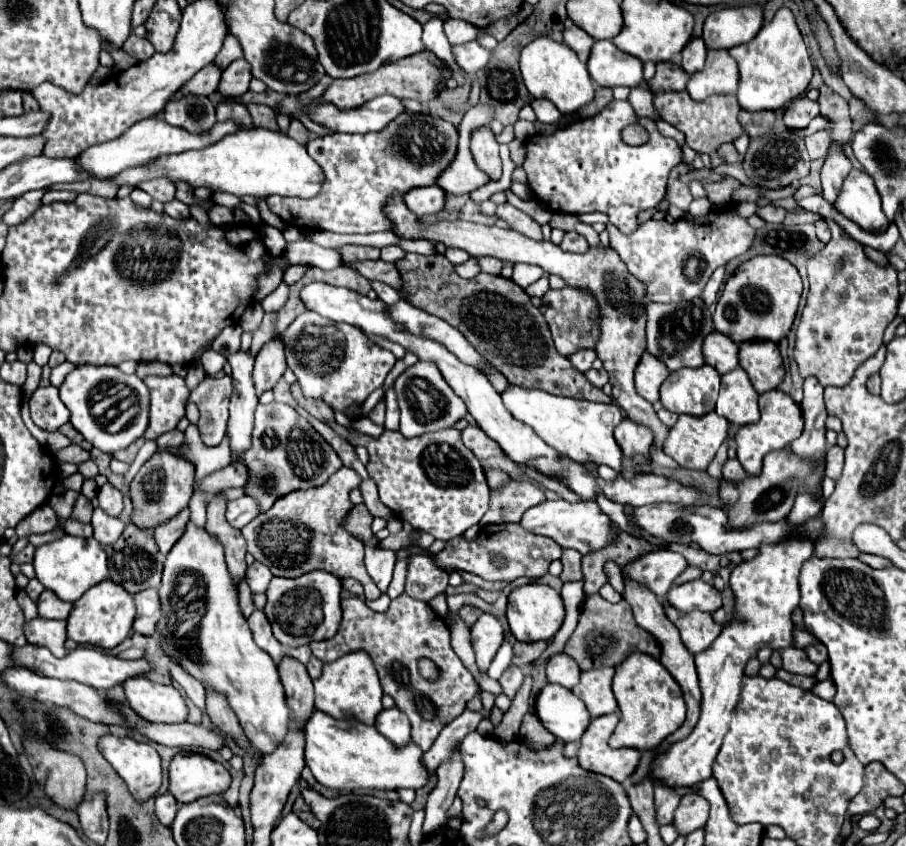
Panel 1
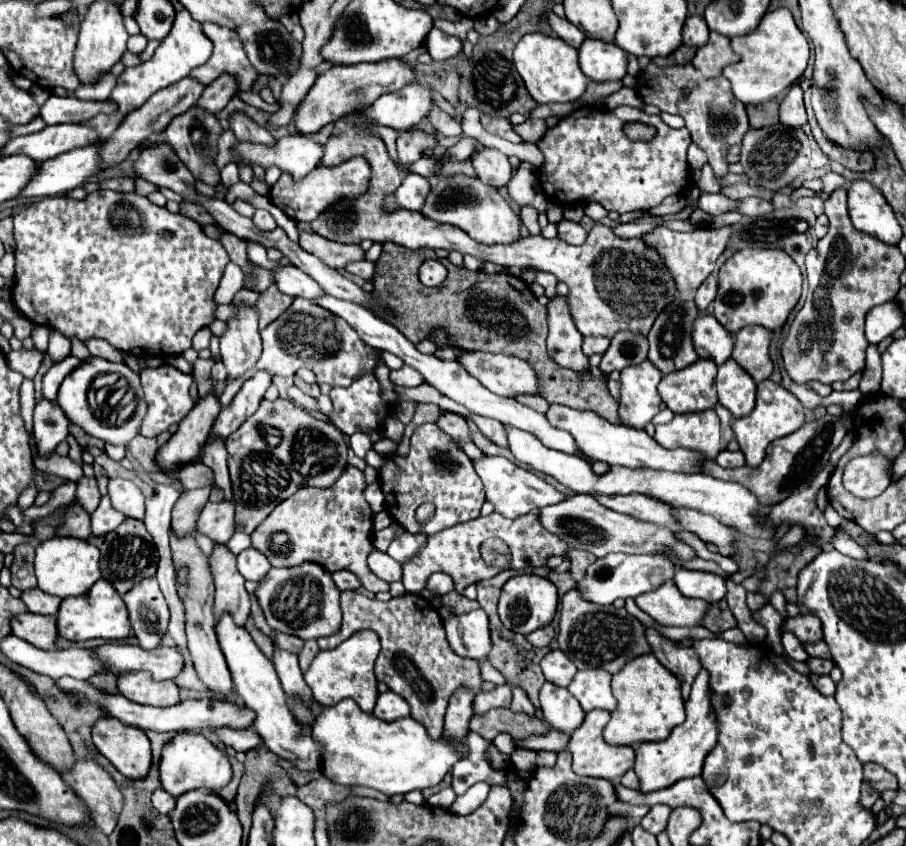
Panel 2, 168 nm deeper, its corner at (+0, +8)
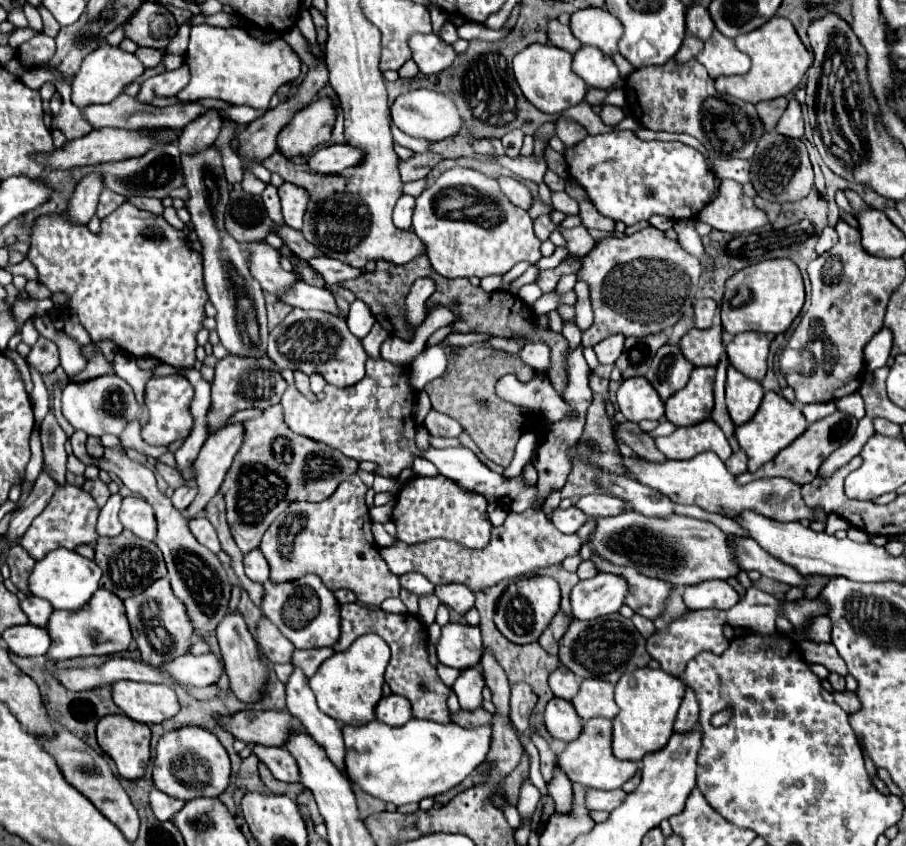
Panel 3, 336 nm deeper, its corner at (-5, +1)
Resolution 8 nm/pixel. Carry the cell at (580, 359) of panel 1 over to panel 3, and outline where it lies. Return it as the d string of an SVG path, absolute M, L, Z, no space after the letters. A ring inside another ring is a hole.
M614 334L614 336L606 338L606 340L602 340L600 344L596 344L594 352L598 356L598 362L600 364L614 364L618 360L618 356L622 354L624 340L626 340L624 334Z

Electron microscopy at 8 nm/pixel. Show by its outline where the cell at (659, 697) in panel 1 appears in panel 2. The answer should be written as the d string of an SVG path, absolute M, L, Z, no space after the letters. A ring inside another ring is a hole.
M651 653L629 661L629 665L613 675L611 687L617 699L617 709L611 713L611 721L603 731L603 737L609 745L661 741L669 737L675 725L685 721L685 703L681 699L679 681Z

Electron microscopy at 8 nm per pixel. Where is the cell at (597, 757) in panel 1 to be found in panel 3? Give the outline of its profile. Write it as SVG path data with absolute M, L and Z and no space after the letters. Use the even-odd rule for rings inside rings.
M590 718L582 722L580 736L570 742L562 754L558 754L558 768L570 778L588 788L614 790L620 788L636 774L636 762L622 762L612 754L612 720L608 718Z

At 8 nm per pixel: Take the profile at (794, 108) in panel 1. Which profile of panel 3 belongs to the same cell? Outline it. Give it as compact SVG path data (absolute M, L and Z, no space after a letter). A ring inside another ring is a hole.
M792 98L786 112L782 114L776 132L788 138L802 138L804 136L804 122L802 122L802 108L800 104Z

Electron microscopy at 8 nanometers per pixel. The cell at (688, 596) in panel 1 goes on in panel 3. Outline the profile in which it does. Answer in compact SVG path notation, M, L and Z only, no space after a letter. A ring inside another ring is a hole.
M712 580L706 584L696 584L694 588L684 588L684 604L690 610L700 608L732 608L740 600L738 592L724 580Z

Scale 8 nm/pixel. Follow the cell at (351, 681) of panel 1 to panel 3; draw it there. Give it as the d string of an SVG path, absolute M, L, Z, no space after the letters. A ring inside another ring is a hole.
M364 634L362 638L354 640L348 650L324 660L318 672L310 678L310 688L316 694L320 710L342 724L362 726L372 722L374 708L382 698L382 682L388 660L390 648L378 634Z

